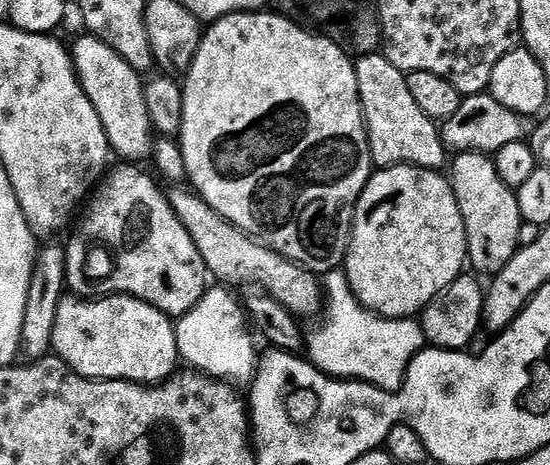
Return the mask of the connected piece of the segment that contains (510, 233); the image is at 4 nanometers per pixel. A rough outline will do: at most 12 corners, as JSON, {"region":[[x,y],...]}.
{"region":[[462,151],[451,182],[467,263],[492,277],[519,247],[517,192]]}

